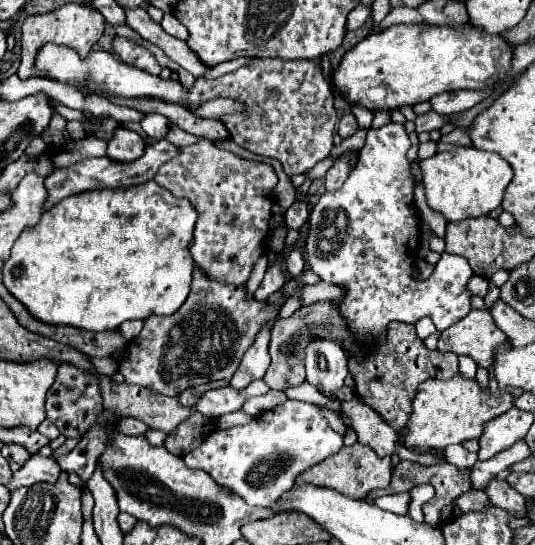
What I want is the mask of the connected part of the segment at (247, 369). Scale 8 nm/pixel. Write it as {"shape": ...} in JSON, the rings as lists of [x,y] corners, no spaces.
{"shape":[[[276,314],[274,320],[270,320],[262,330],[260,334],[256,336],[252,348],[246,350],[238,370],[234,372],[232,380],[230,380],[230,386],[234,388],[244,388],[248,386],[252,380],[256,378],[262,378],[264,372],[268,370],[268,364],[270,364],[270,354],[268,354],[268,342],[270,342],[270,332],[272,332],[272,326],[276,324],[280,316]]]}

